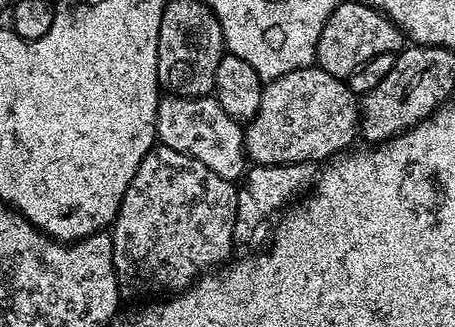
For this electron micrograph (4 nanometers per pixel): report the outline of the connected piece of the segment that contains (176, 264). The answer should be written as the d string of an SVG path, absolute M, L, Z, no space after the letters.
M162 144L156 145L145 160L141 160L141 168L137 168L133 180L129 180L110 231L113 266L120 283L151 294L147 296L174 296L192 286L197 278L226 263L232 257L231 246L235 242L238 195L235 182L225 180L213 172L213 168L201 164L201 160Z

